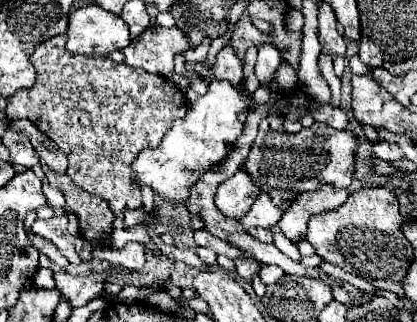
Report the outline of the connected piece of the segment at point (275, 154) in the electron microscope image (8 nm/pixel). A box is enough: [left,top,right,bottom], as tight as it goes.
[244,120,358,210]

